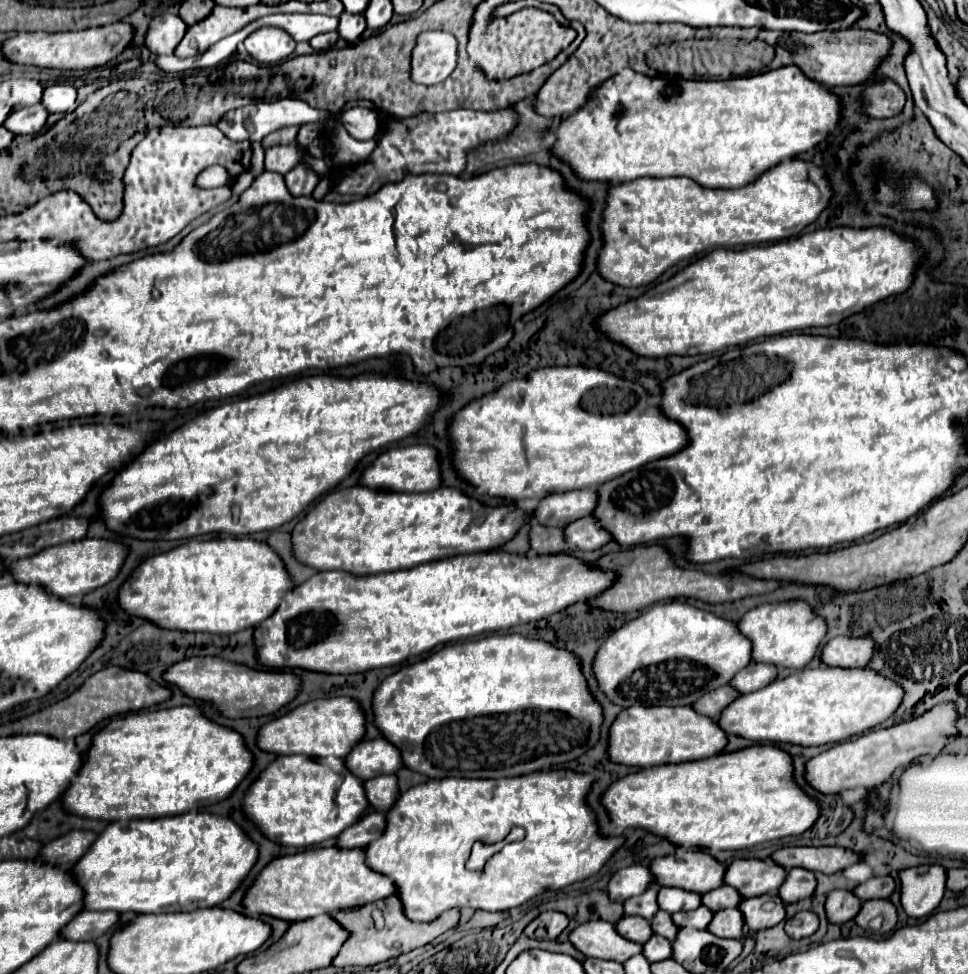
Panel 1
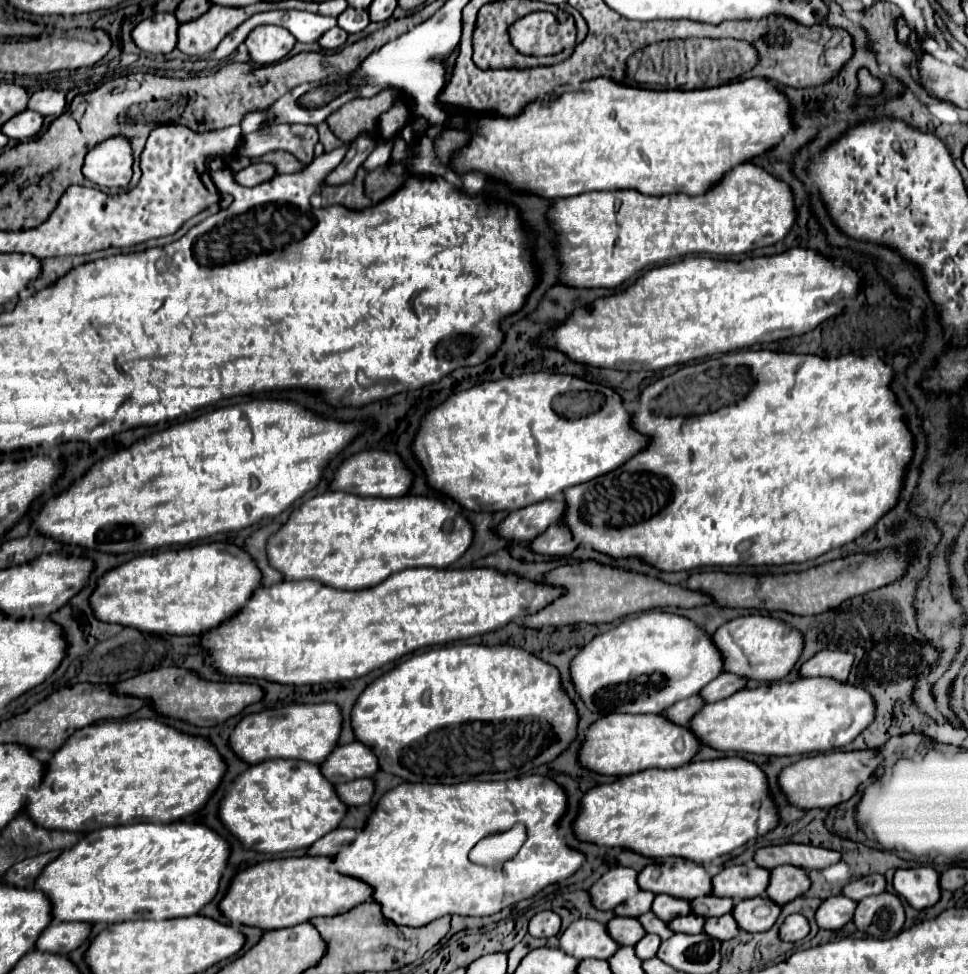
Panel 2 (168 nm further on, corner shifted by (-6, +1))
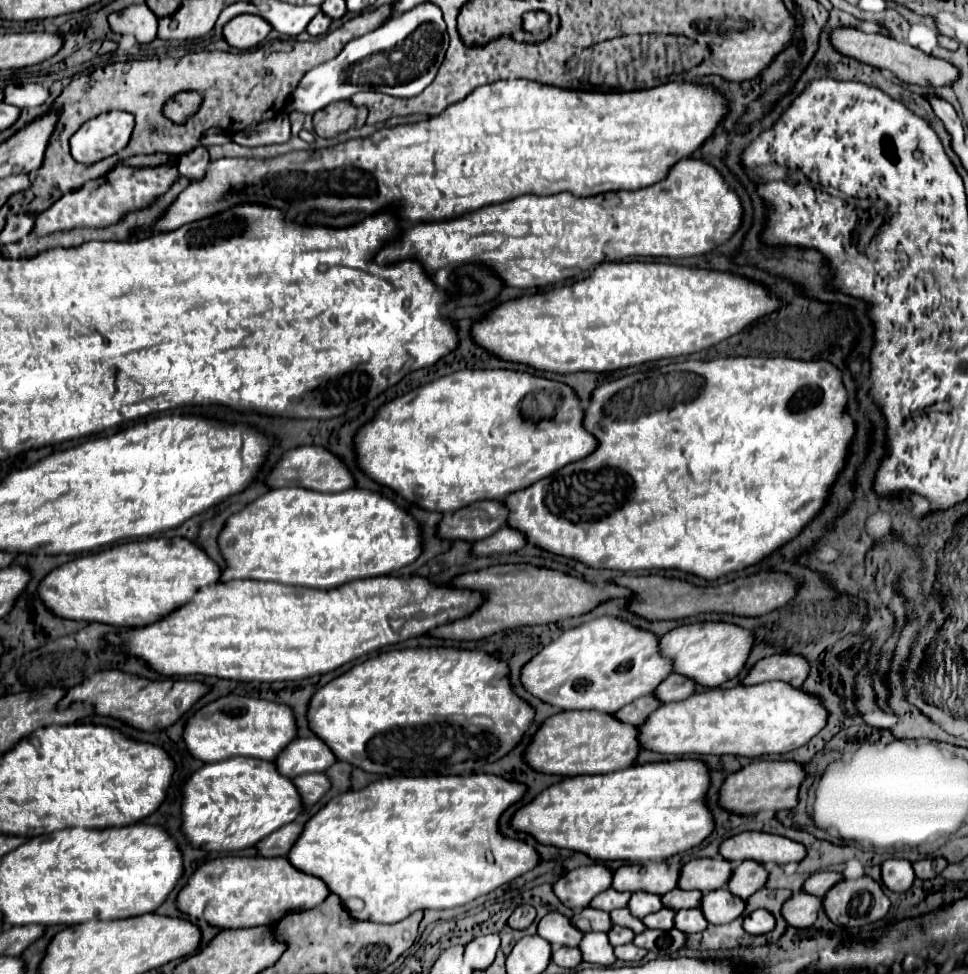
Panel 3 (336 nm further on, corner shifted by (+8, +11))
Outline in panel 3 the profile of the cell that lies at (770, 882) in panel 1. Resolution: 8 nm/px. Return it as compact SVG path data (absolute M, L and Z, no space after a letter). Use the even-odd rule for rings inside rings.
M722 857L716 859L692 859L680 871L680 889L698 889L702 893L710 893L728 885L728 877L732 877L732 863Z

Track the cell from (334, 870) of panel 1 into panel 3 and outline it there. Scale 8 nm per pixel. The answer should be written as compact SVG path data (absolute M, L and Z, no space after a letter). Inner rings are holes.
M218 857L196 869L188 885L178 893L176 905L194 921L204 917L220 929L238 929L272 925L284 913L320 905L328 895L330 889L320 877L296 869L286 857Z

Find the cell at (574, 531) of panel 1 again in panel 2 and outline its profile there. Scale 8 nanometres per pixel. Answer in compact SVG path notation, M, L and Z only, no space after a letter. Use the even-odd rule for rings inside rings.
M554 525L548 527L542 535L530 541L530 551L542 553L542 555L568 555L576 549L578 545L570 537L564 525Z

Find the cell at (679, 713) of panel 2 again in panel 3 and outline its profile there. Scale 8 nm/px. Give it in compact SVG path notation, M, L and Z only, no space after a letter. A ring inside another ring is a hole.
M646 695L646 697L640 697L636 701L632 701L630 705L622 707L616 717L624 723L630 723L630 725L642 725L644 719L648 719L648 715L658 709L662 705L662 701L654 695Z

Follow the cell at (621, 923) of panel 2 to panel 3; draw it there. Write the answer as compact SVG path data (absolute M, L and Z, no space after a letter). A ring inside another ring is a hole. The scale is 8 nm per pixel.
M584 907L582 911L578 911L574 917L572 917L572 923L584 931L584 933L590 933L590 931L606 931L612 929L612 919L606 911L600 911L600 909L592 909L592 907Z

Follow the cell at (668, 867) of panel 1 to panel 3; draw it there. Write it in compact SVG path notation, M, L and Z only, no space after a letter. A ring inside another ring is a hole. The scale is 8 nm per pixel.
M664 861L624 863L614 871L612 887L616 891L650 891L664 895L678 885L678 869L670 869Z

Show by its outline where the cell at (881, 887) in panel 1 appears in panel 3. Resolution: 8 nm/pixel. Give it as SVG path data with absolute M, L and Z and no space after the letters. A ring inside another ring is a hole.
M820 871L820 873L814 873L806 879L804 883L804 891L806 893L812 893L812 895L818 895L818 897L824 897L828 893L828 889L832 889L832 885L840 883L840 879L844 879L842 873L836 873L836 871Z

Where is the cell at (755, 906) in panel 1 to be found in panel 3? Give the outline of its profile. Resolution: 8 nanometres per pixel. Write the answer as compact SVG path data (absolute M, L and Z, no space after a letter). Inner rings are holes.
M720 889L716 893L706 893L702 897L700 909L712 925L724 925L724 923L732 923L734 919L744 915L746 901L728 893L726 889Z

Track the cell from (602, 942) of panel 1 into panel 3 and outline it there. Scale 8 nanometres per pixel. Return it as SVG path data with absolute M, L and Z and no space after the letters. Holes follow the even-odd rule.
M552 911L546 917L542 917L542 921L538 923L538 935L552 943L552 947L576 947L584 937L584 933L574 929L572 921L558 911Z

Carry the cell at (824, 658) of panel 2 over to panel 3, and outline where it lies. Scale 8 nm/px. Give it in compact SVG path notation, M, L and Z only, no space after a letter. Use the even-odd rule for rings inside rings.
M782 653L764 657L754 665L754 669L746 675L744 685L756 685L766 681L786 681L794 687L800 687L810 673L810 665L804 657L798 657L794 653Z

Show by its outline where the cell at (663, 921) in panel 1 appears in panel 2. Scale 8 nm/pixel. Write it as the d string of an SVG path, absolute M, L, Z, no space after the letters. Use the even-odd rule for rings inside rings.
M652 911L640 915L638 921L642 923L642 927L644 927L646 933L654 933L654 935L658 935L662 941L664 941L664 939L670 939L670 937L674 935L674 933L668 929L668 925L666 925L662 919L658 919Z

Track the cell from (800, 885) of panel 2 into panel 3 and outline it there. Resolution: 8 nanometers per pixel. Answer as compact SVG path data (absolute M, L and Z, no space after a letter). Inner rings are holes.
M742 861L734 869L732 879L728 881L728 891L742 899L748 899L758 889L762 889L766 881L768 881L768 871L764 865L760 865L758 861Z

